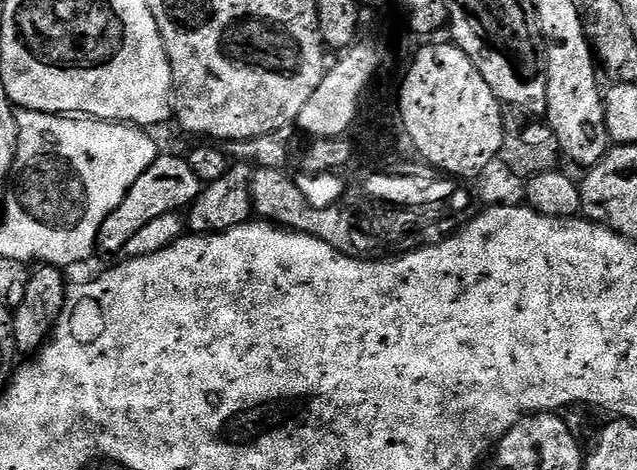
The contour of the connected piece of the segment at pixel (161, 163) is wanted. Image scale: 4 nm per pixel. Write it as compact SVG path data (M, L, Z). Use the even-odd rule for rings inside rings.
M160 153L159 157L153 160L153 164L149 164L149 168L145 168L145 172L137 176L125 200L121 200L121 204L117 204L113 212L109 212L99 233L98 249L104 250L107 254L122 255L125 244L129 244L129 240L137 232L141 232L145 224L157 220L157 216L186 211L191 203L199 199L199 193L203 191L204 185L197 172L193 172L193 168L187 163L186 157L178 158L175 154Z

